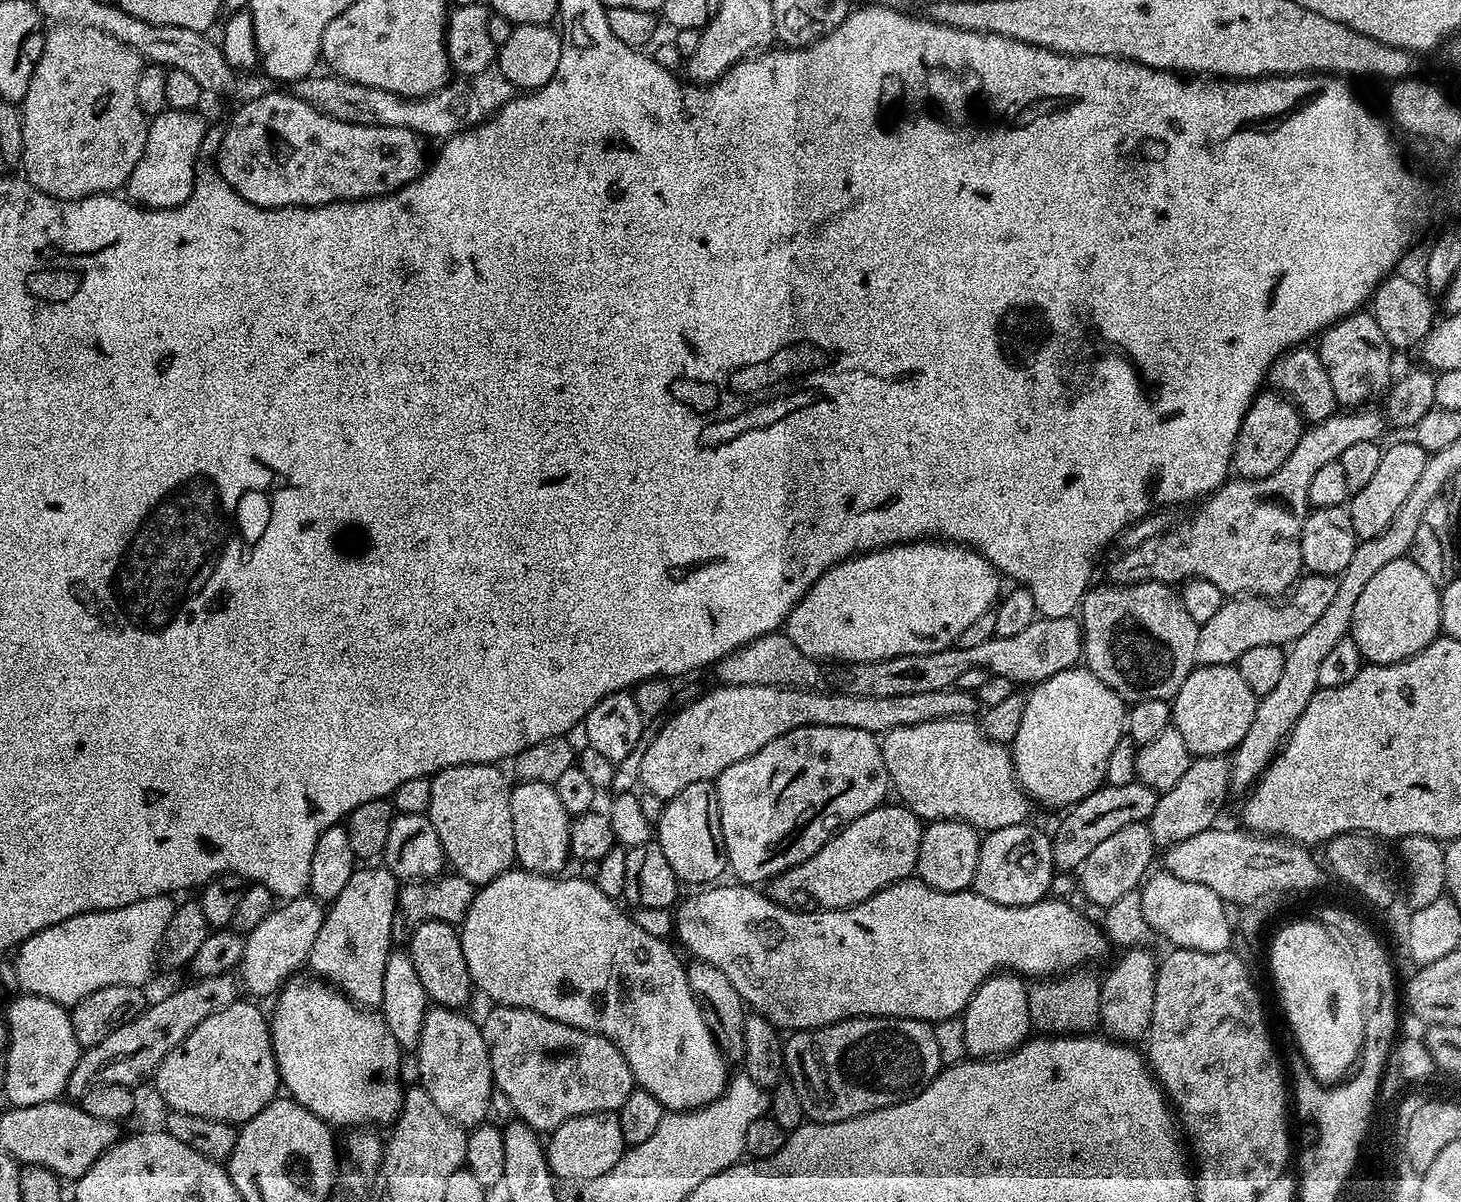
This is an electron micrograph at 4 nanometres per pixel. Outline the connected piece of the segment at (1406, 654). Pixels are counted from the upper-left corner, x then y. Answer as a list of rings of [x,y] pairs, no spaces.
[[[1410,558],[1386,562],[1354,602],[1350,638],[1368,664],[1401,664],[1441,635],[1441,589]]]

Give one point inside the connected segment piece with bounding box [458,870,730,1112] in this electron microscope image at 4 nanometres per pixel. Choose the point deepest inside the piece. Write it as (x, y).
(561, 947)

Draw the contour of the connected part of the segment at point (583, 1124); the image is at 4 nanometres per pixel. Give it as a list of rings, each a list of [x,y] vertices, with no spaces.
[[[591,1112],[585,1116],[575,1116],[558,1125],[546,1140],[548,1165],[553,1177],[560,1182],[587,1182],[594,1178],[602,1178],[602,1174],[614,1170],[625,1151],[622,1126],[616,1112]]]

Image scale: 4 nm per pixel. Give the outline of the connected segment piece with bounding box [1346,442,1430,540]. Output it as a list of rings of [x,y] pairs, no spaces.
[[[1409,442],[1409,444],[1392,444],[1382,451],[1382,462],[1378,462],[1378,470],[1351,497],[1346,511],[1352,517],[1352,525],[1360,540],[1374,538],[1390,526],[1394,514],[1398,514],[1398,509],[1402,502],[1406,502],[1406,497],[1410,490],[1418,483],[1418,477],[1422,475],[1422,470],[1426,470],[1429,452],[1423,449],[1420,444]]]

